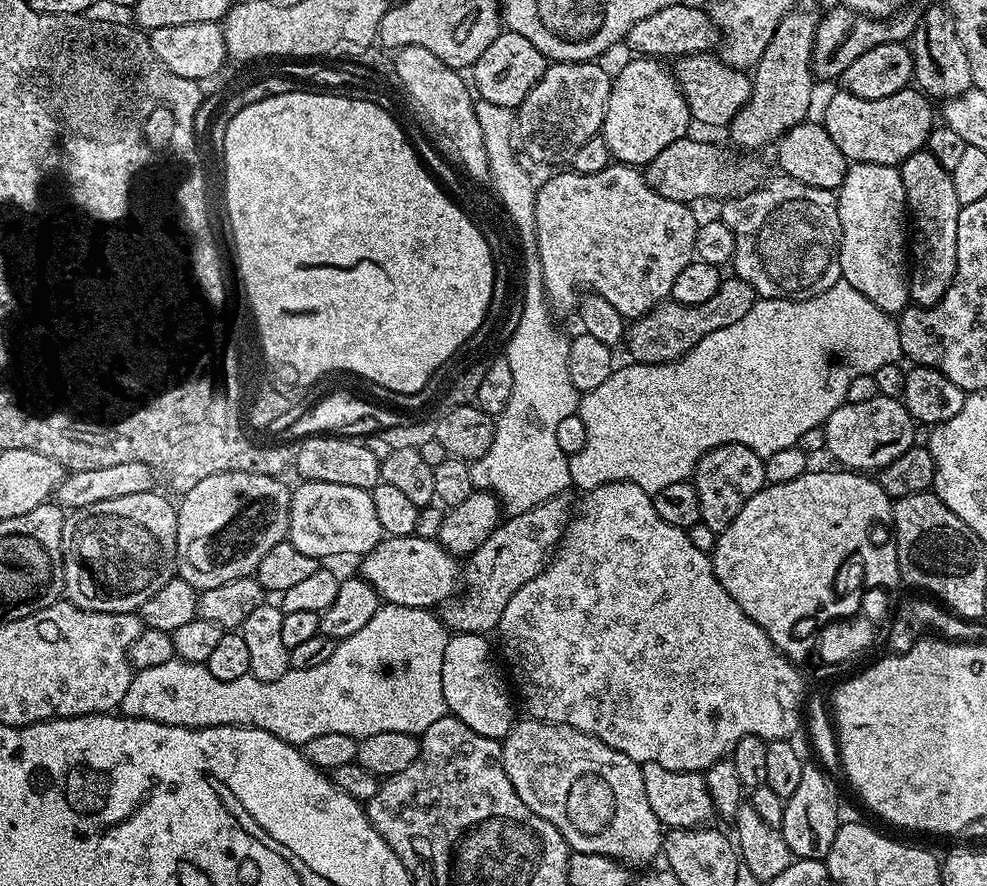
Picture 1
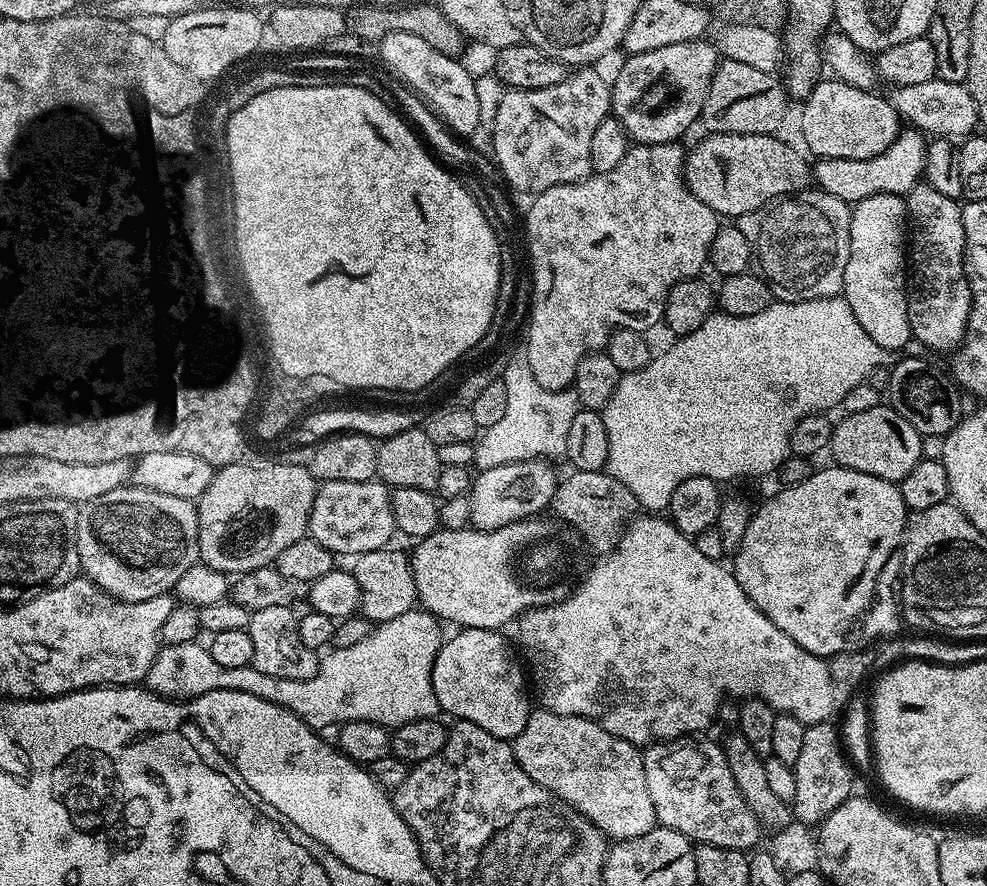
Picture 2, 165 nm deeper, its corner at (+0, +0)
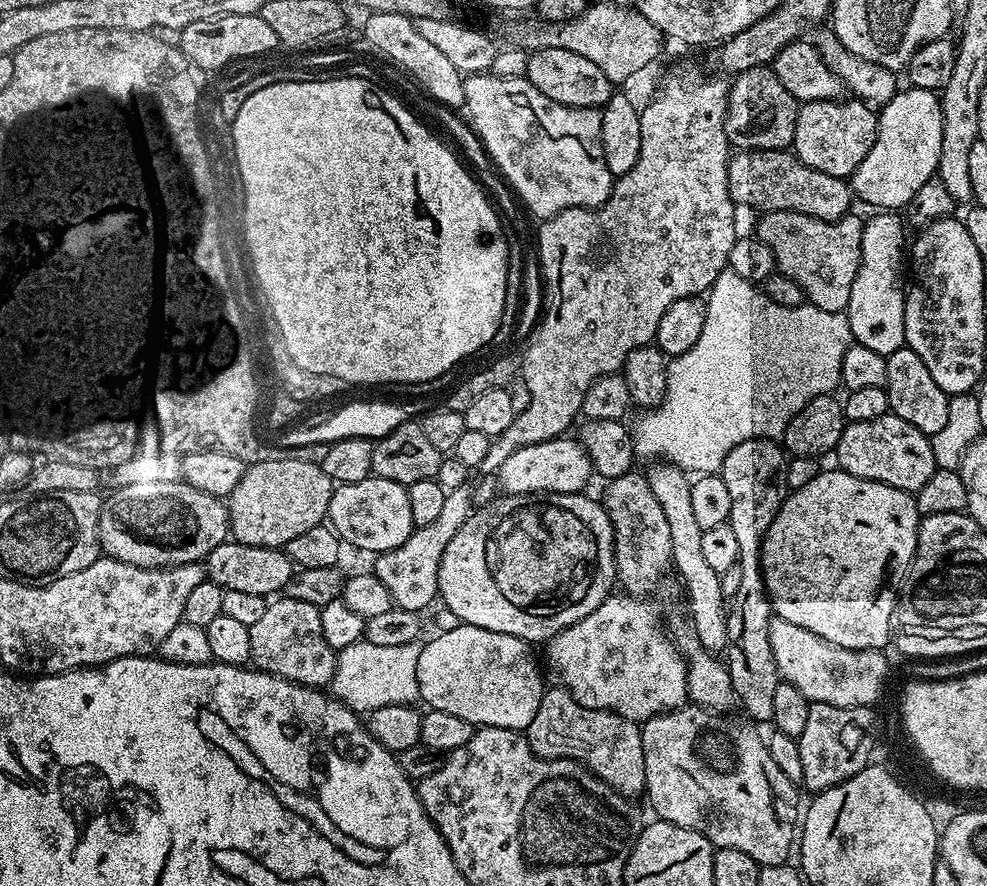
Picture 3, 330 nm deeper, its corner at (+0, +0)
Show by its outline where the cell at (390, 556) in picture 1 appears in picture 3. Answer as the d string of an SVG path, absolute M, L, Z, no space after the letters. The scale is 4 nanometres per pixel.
M538 492L530 496L500 494L497 500L490 501L485 508L477 507L473 511L462 526L462 530L458 530L454 538L450 538L450 546L446 546L442 554L442 562L438 566L439 599L441 601L444 599L445 606L457 616L455 619L459 623L482 626L482 630L491 632L514 634L514 638L527 640L533 646L553 640L562 630L574 626L574 622L582 622L586 614L594 614L594 610L598 610L598 606L602 606L602 602L606 602L606 598L613 595L617 584L616 543L608 512L599 499L591 500L588 494L578 492Z

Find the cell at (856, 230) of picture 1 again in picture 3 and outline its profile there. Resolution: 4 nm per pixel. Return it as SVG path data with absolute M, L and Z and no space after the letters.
M880 210L864 220L862 230L862 258L854 286L850 290L850 302L846 315L850 322L852 339L857 344L874 350L887 358L894 350L905 347L904 298L906 295L906 224L895 211Z

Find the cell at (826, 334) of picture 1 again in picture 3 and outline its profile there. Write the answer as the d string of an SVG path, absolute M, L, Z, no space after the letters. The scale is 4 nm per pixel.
M722 271L718 278L712 283L711 288L706 293L706 323L702 325L702 334L698 337L698 342L686 350L686 354L673 356L668 360L668 377L666 378L666 394L662 403L656 407L647 409L644 417L637 422L636 428L631 429L632 445L636 451L637 457L647 459L646 461L665 461L673 464L687 474L716 474L726 462L726 454L734 450L747 440L774 440L779 441L783 437L786 426L810 402L819 396L827 396L835 393L841 387L840 375L842 374L842 358L846 358L846 350L854 343L850 322L844 312L831 312L830 310L818 310L813 304L807 302L798 308L787 308L778 306L778 302L770 302L770 298L764 296L763 291L757 285L746 282L738 278L738 274L730 271Z

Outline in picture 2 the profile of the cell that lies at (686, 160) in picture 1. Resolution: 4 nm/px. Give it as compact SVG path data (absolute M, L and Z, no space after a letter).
M714 132L705 135L705 140L700 140L693 146L684 157L684 181L686 186L694 194L694 198L698 198L698 202L706 202L706 206L710 206L710 210L714 210L717 216L721 218L739 218L742 214L750 214L750 210L758 210L763 204L770 204L774 200L780 199L782 196L790 196L797 192L803 192L810 184L810 164L807 164L790 145L784 140L779 140L779 135L773 134L770 136L763 136L762 134L726 134L725 132Z

